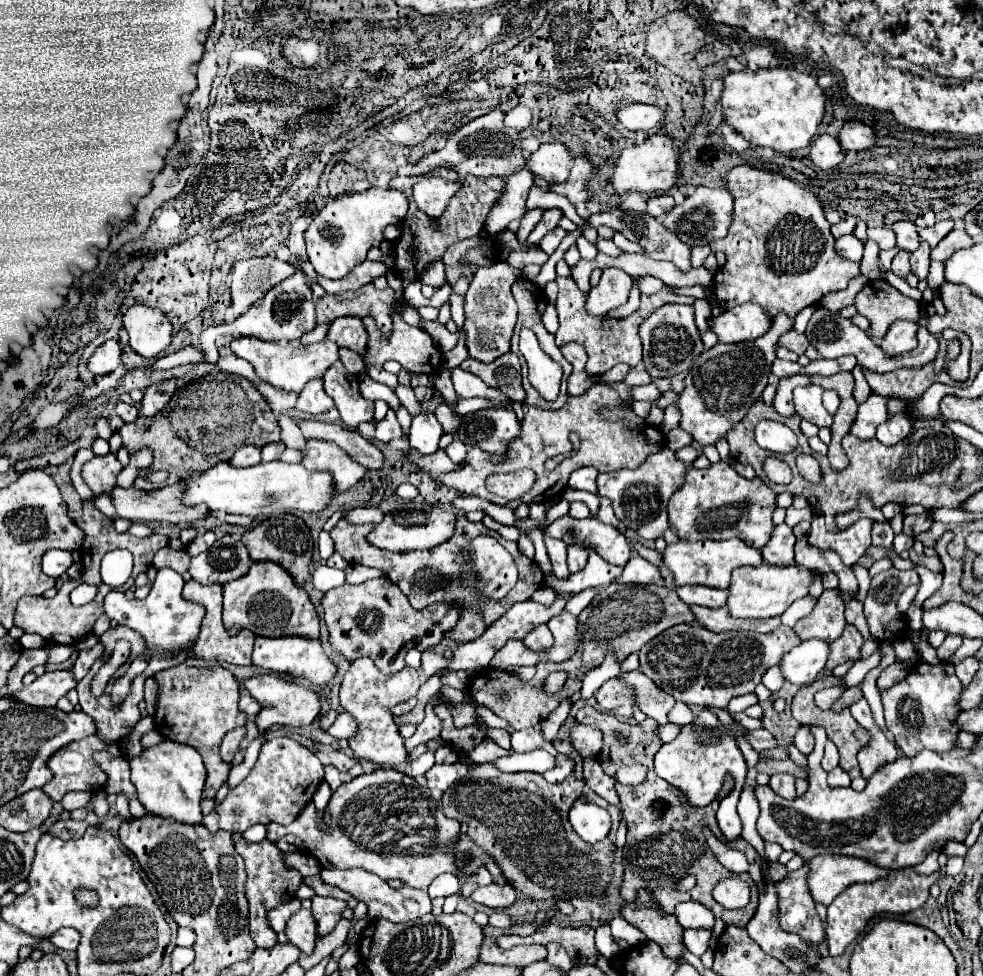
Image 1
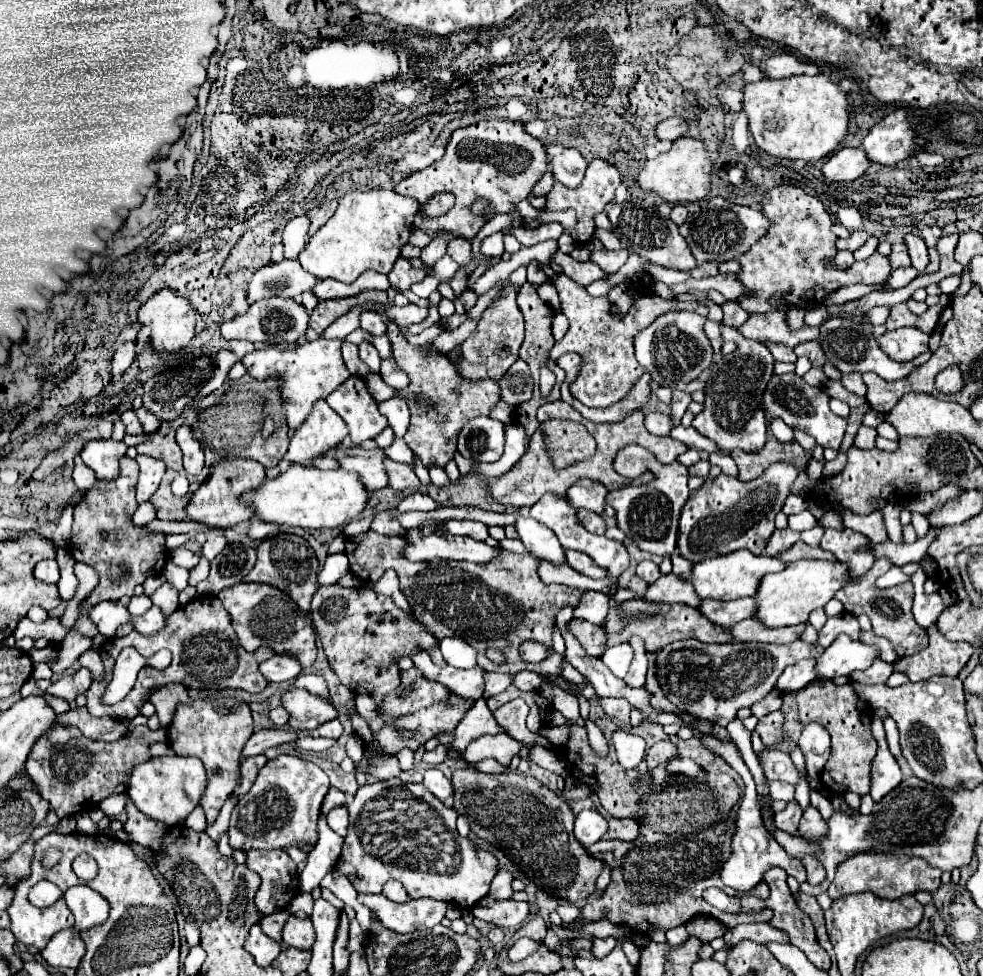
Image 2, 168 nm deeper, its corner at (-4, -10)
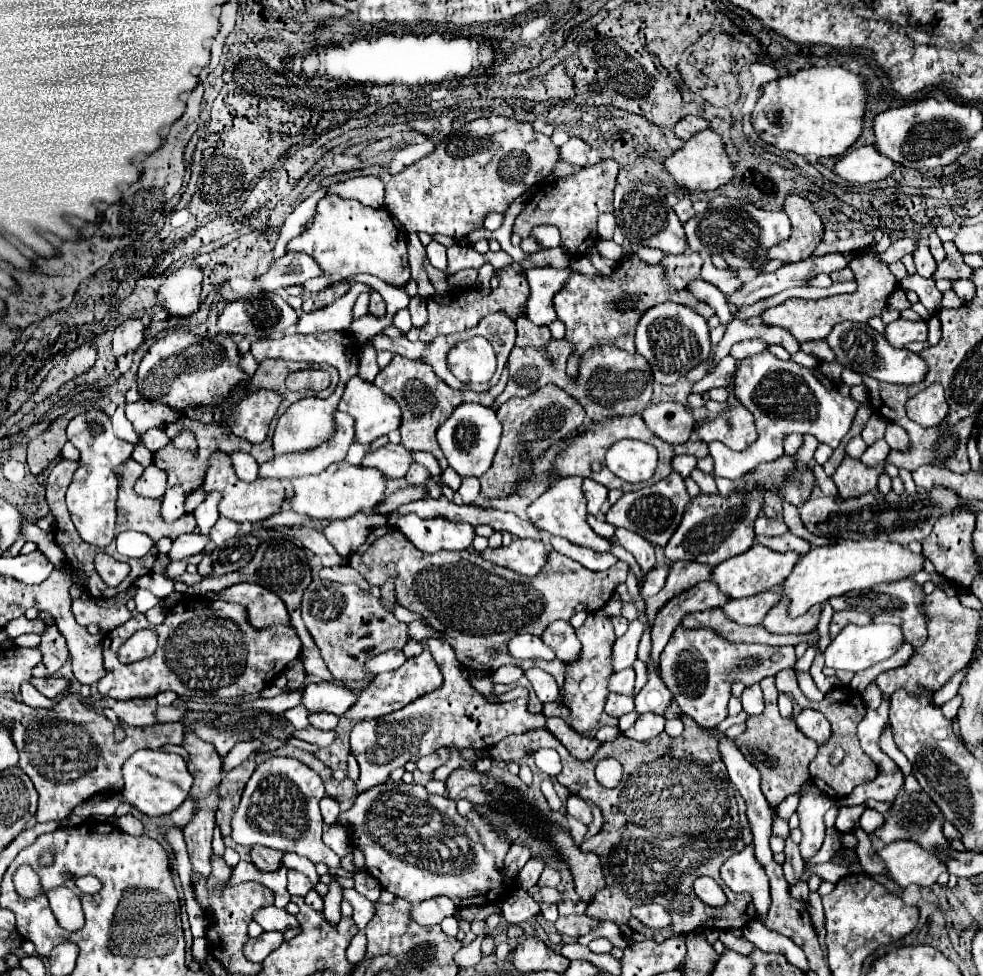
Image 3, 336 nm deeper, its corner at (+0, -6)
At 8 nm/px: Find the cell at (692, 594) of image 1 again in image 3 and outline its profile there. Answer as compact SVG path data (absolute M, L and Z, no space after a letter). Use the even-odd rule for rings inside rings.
M774 590L762 592L762 594L754 594L748 598L738 598L738 600L728 600L724 606L720 606L720 610L726 614L726 618L738 622L738 624L760 624L762 618L766 616L766 612L780 602L780 594Z

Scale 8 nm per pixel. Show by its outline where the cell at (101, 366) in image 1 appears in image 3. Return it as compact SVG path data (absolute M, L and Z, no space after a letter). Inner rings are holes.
M126 320L124 324L120 324L114 330L114 342L112 342L114 356L118 358L136 350L144 340L144 330L146 326L142 320Z

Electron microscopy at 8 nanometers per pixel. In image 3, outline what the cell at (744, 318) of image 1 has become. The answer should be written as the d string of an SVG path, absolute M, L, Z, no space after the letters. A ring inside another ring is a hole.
M872 252L851 257L848 266L854 270L854 276L858 282L858 290L854 294L838 294L838 296L828 296L822 300L788 298L786 302L764 310L762 320L768 326L786 328L798 342L806 342L806 340L826 338L826 334L830 332L830 326L838 322L844 322L844 320L866 322L870 316L880 316L880 312L886 306L886 298L896 290L896 278L890 274L886 264L878 262L878 258Z

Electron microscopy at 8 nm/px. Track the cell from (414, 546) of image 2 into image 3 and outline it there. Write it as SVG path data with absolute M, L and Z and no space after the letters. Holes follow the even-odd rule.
M516 538L508 546L486 548L482 552L478 552L478 554L484 560L490 560L492 564L504 566L504 568L514 570L514 572L524 574L524 576L534 576L544 566L546 546L544 546L544 542Z

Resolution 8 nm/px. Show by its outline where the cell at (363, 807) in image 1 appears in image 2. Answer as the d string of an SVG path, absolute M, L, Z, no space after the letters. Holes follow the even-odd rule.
M392 778L360 786L354 800L348 804L348 812L348 836L338 860L338 868L342 874L350 876L350 882L358 892L380 894L382 886L388 880L400 880L408 890L410 898L428 896L434 900L444 900L448 904L458 904L460 908L474 908L476 902L488 894L490 882L498 872L498 860L494 856L482 860L484 852L476 848L470 838L462 838L458 834L458 812L454 808L444 806L438 798L432 800L424 784L408 784L398 778Z

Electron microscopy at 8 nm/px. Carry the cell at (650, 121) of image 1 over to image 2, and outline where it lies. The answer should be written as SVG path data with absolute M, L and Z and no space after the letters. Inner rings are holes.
M668 118L668 120L664 120L664 122L658 124L656 134L658 134L660 140L674 142L674 140L682 138L686 134L686 130L688 130L688 124L682 118Z

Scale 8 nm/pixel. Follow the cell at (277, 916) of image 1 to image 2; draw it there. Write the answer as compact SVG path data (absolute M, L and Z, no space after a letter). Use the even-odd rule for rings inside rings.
M280 910L278 914L268 914L266 918L262 918L260 922L260 928L266 936L274 938L274 940L280 940L280 932L282 932L282 926L286 922L286 918L290 916L288 910Z

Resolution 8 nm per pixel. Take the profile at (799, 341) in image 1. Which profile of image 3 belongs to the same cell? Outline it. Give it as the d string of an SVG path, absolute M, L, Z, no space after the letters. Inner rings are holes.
M812 340L812 342L802 342L800 350L806 354L812 354L814 358L818 358L820 362L832 362L834 360L834 352L830 350L830 346L824 340Z

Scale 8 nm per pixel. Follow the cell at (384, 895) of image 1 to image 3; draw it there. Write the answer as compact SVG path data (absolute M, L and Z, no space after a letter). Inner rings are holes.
M438 896L438 898L412 904L410 918L420 926L434 926L434 924L440 924L446 916L452 916L454 912L456 912L454 902L450 902L450 898Z

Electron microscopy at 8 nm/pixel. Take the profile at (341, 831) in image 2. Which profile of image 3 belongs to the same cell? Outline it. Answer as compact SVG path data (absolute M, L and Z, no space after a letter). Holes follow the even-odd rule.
M342 824L326 826L326 830L324 830L324 842L326 842L340 858L344 858L348 852L352 852L350 836L348 836L348 832L346 832L346 828L344 828Z

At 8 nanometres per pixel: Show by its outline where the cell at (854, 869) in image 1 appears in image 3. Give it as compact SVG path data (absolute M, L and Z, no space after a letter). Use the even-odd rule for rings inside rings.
M894 842L876 850L876 856L886 864L888 876L902 888L910 884L932 886L946 870L944 862L914 842Z

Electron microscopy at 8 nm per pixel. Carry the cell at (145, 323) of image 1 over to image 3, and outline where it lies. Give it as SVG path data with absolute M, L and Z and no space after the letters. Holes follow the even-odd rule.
M186 262L180 270L166 276L164 284L158 288L156 296L160 306L168 310L168 316L190 318L200 308L200 268L188 268L192 262Z

